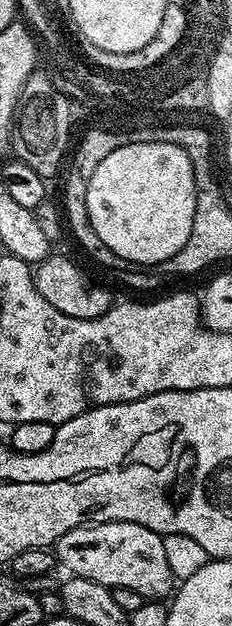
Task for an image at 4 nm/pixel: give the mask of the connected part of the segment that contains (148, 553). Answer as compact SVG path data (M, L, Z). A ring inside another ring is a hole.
M94 522L79 526L54 543L54 558L68 569L69 575L86 580L94 580L109 588L134 588L145 600L164 600L173 593L174 579L170 572L170 564L166 562L166 548L161 535L155 534L142 524L129 522Z

